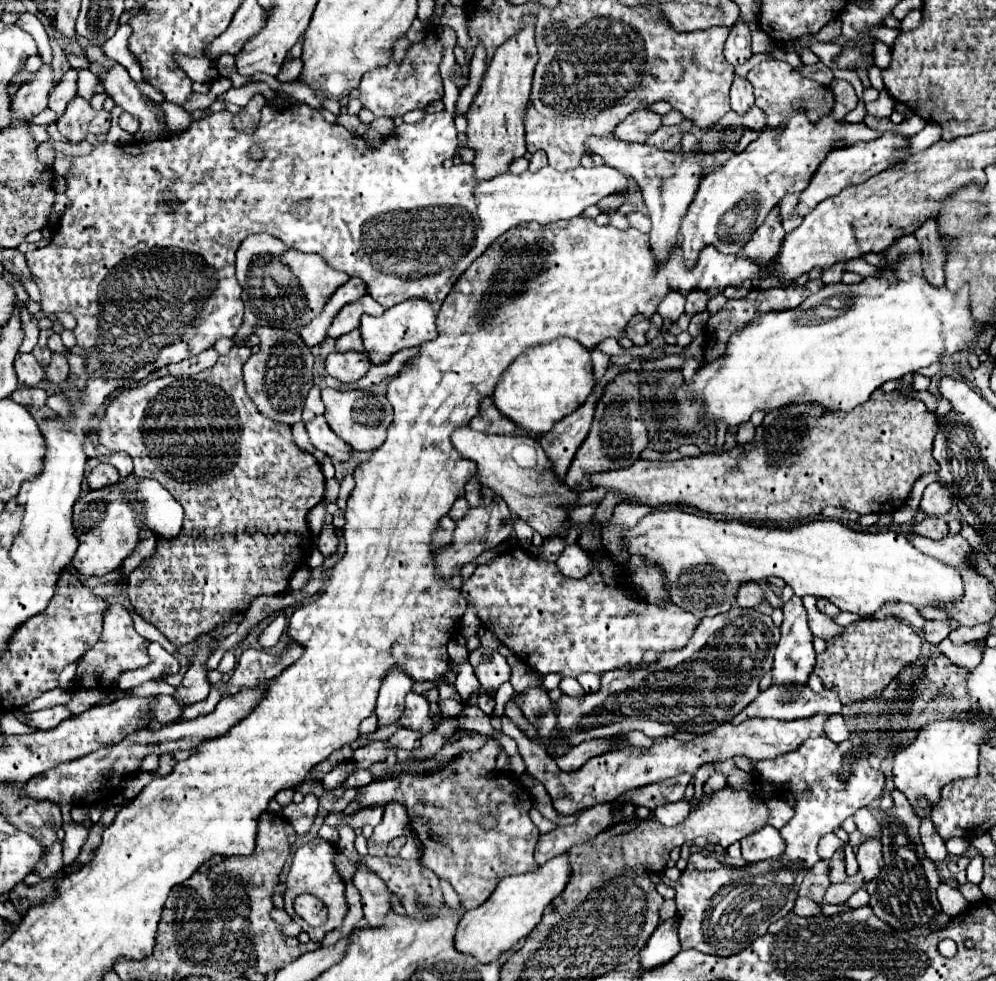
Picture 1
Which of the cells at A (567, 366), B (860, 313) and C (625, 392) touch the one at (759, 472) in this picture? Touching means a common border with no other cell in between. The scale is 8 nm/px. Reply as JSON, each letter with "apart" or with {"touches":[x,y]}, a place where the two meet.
{"A":"apart","B":{"touches":[824,404]},"C":{"touches":[607,469]}}

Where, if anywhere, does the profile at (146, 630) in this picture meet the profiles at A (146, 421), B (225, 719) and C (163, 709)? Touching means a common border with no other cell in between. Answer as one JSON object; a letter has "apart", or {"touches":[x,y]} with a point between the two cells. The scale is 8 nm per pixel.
{"A":{"touches":[153,625]},"B":"apart","C":"apart"}

